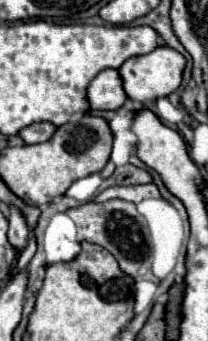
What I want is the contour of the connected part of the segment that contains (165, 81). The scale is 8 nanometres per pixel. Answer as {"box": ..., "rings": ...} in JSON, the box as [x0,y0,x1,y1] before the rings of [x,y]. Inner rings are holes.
{"box":[119,46,185,102],"rings":[[[159,46],[155,48],[153,52],[149,54],[143,54],[143,56],[135,56],[135,58],[129,58],[121,68],[119,68],[119,74],[123,78],[123,88],[125,88],[125,94],[135,100],[135,102],[153,102],[161,96],[169,96],[171,92],[175,92],[181,82],[183,82],[183,70],[185,70],[185,56],[169,46]]]}

